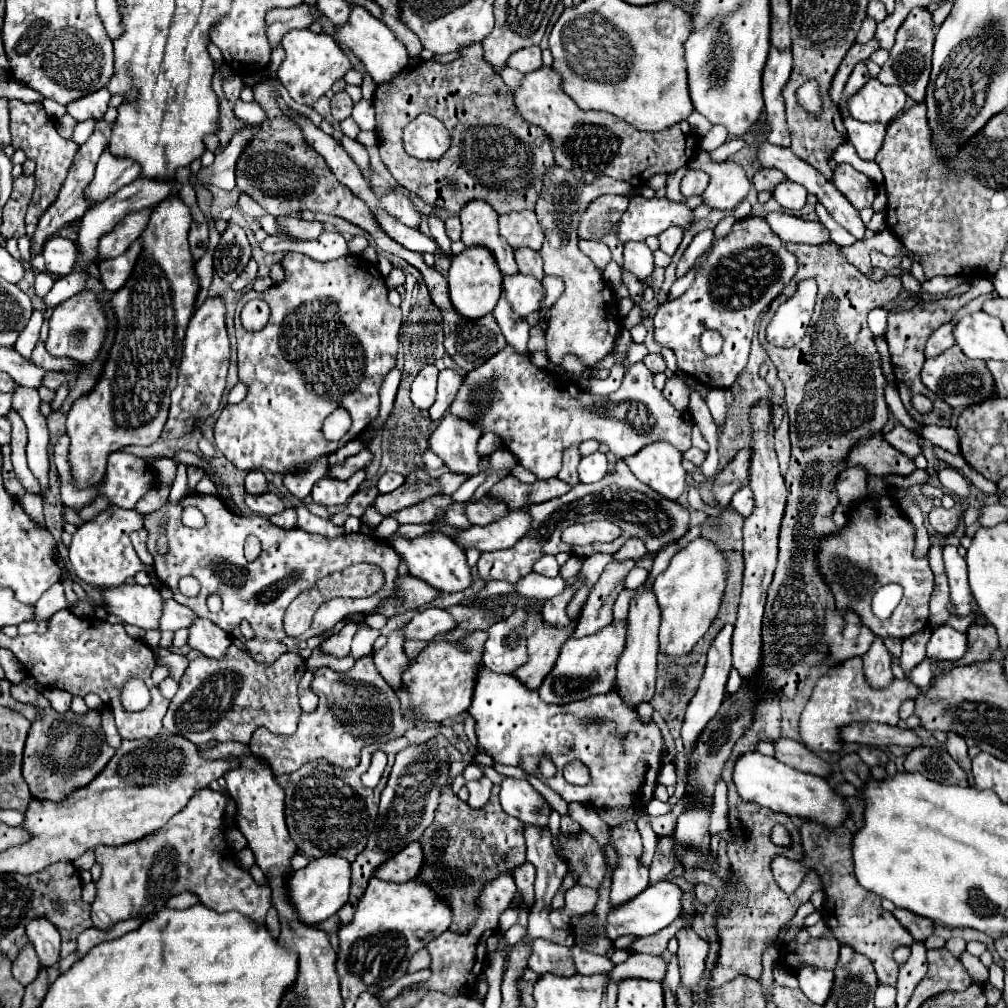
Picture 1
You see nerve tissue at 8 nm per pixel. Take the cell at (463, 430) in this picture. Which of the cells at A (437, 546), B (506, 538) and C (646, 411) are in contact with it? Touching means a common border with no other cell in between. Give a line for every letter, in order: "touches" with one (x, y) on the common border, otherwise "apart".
A: apart
B: apart
C: touches (467, 420)

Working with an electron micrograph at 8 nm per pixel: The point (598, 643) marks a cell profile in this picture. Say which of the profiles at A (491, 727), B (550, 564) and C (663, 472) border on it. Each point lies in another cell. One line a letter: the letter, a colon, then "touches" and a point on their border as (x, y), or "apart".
A: touches (572, 701)
B: apart
C: apart

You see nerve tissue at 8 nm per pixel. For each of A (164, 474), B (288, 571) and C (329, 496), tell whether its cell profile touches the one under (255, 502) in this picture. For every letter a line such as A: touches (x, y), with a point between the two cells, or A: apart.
A: apart
B: touches (260, 514)
C: apart

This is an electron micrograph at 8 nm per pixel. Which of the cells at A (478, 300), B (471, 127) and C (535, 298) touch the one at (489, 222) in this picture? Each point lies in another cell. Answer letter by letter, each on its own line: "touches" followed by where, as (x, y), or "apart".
A: touches (491, 255)
B: touches (483, 201)
C: touches (510, 274)

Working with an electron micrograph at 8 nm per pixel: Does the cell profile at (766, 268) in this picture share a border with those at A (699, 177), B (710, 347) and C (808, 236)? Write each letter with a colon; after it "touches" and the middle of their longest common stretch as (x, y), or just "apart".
A: apart
B: touches (701, 346)
C: touches (772, 229)

